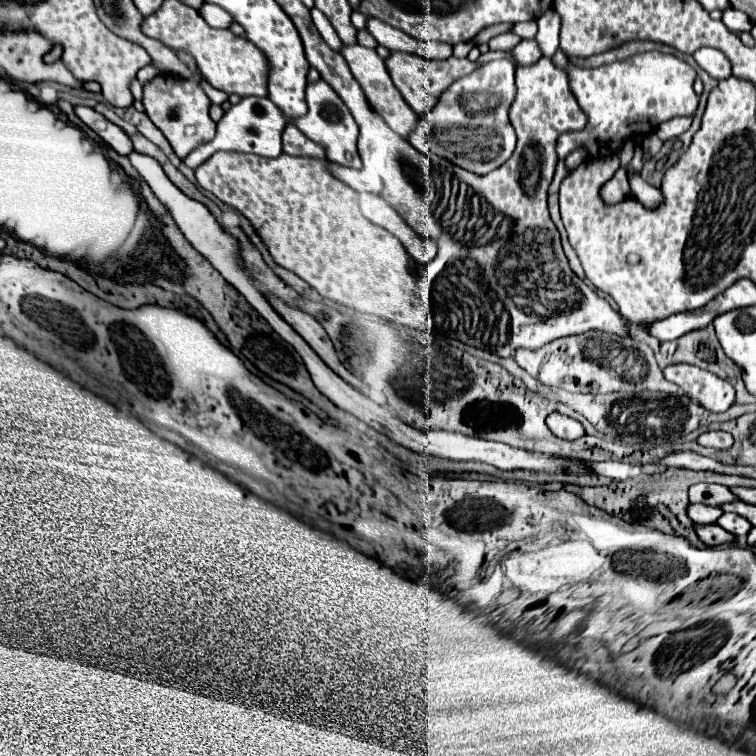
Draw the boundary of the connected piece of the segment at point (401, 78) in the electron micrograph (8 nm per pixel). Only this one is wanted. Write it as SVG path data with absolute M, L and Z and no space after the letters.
M488 51L474 62L468 58L456 58L456 56L450 56L446 60L426 60L426 58L420 58L420 56L412 56L412 54L390 54L390 58L386 60L386 68L396 84L396 88L400 90L400 94L404 96L404 100L408 102L408 106L414 108L414 112L418 116L424 116L424 112L428 112L430 104L434 104L436 96L440 96L452 82L456 82L458 78L462 78L464 74L470 74L476 68L480 68L482 64L486 64L493 60L508 59L515 67L517 63L508 51Z

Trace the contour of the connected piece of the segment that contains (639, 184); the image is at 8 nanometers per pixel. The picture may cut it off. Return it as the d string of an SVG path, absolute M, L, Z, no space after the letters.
M630 172L628 180L630 180L632 196L636 200L640 200L644 206L650 206L650 208L656 208L656 204L660 204L660 190L650 186L648 182L644 182L638 172Z

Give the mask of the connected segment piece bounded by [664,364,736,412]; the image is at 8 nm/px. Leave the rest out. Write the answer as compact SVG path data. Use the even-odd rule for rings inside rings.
M676 364L664 370L668 382L678 384L686 396L708 408L710 412L724 412L734 404L734 386L712 372L700 370L690 364Z

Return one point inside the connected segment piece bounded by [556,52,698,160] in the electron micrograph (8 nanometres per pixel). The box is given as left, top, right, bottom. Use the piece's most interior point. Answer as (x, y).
(654, 86)

